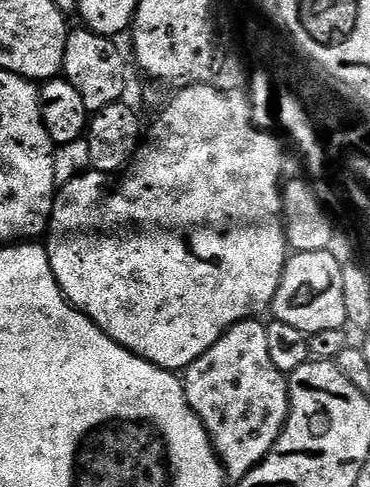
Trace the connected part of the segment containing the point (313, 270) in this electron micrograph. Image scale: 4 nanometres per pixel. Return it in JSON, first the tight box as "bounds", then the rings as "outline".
{"bounds":[270,250,348,336],"outline":[[[331,250],[289,254],[270,311],[276,314],[275,322],[294,325],[294,329],[302,329],[307,336],[344,327],[348,318],[346,297],[342,293],[342,269],[334,261]]]}

